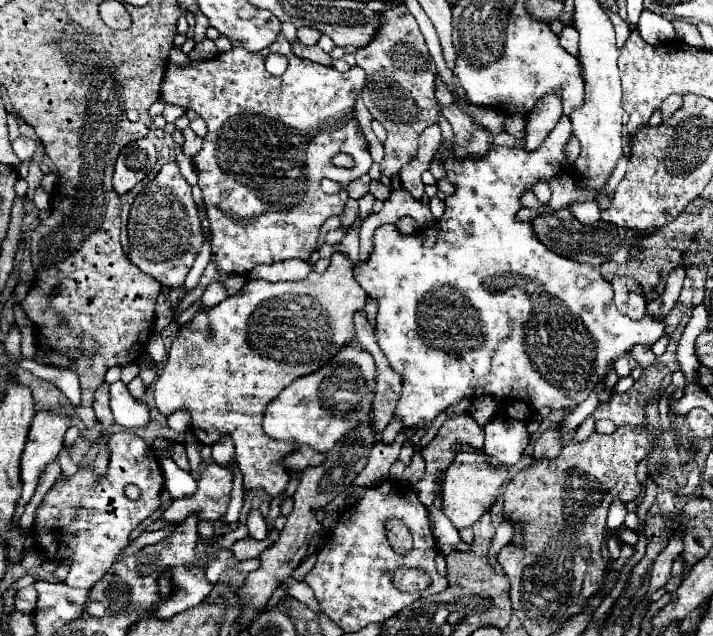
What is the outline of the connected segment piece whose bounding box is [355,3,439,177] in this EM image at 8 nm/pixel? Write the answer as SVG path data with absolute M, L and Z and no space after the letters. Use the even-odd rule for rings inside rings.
M387 5L377 15L383 27L367 47L361 47L355 53L355 61L357 67L361 67L367 73L361 99L369 113L387 131L385 157L379 165L383 175L393 177L415 155L419 133L425 127L437 123L439 105L435 99L433 81L437 77L437 69L429 55L427 43L419 31L419 25L415 17L409 13L407 5Z

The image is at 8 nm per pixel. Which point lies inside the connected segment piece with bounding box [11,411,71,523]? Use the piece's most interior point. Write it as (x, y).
(45, 441)

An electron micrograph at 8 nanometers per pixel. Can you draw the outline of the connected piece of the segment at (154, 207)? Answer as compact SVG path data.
M165 163L159 175L135 197L127 229L131 263L155 277L163 287L183 289L185 277L203 245L203 231L191 197L191 185L183 179L177 163Z

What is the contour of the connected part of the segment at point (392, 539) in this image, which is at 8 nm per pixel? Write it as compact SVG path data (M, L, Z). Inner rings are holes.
M389 519L386 523L387 527L387 538L393 551L397 553L407 553L411 551L413 547L413 539L411 539L411 533L407 531L405 523L399 521L399 519Z

